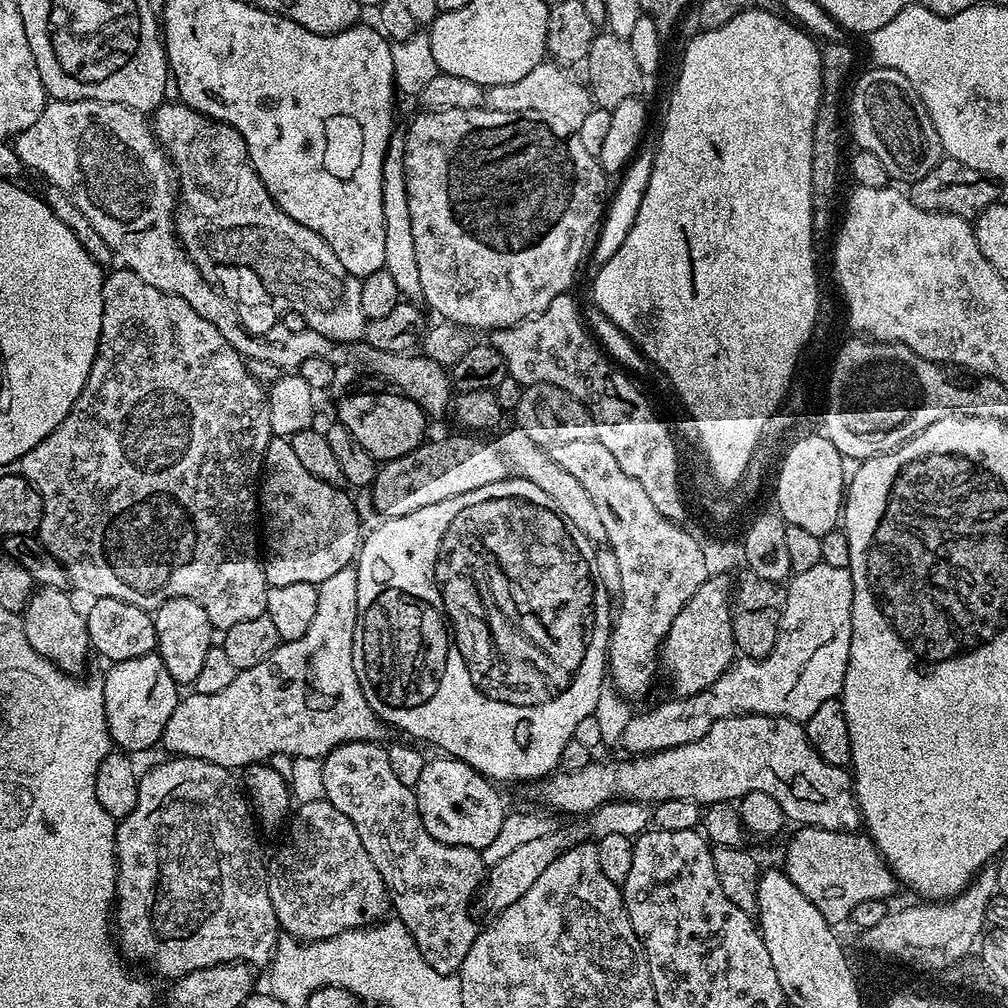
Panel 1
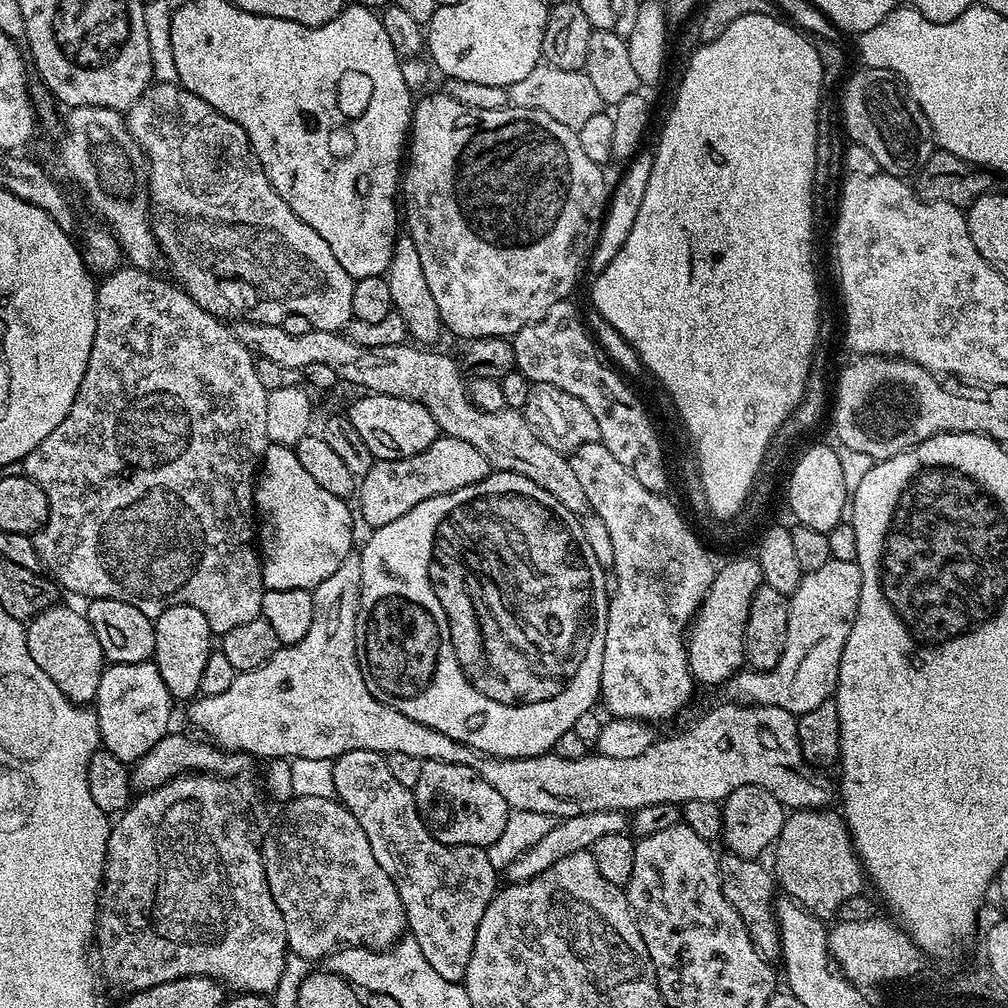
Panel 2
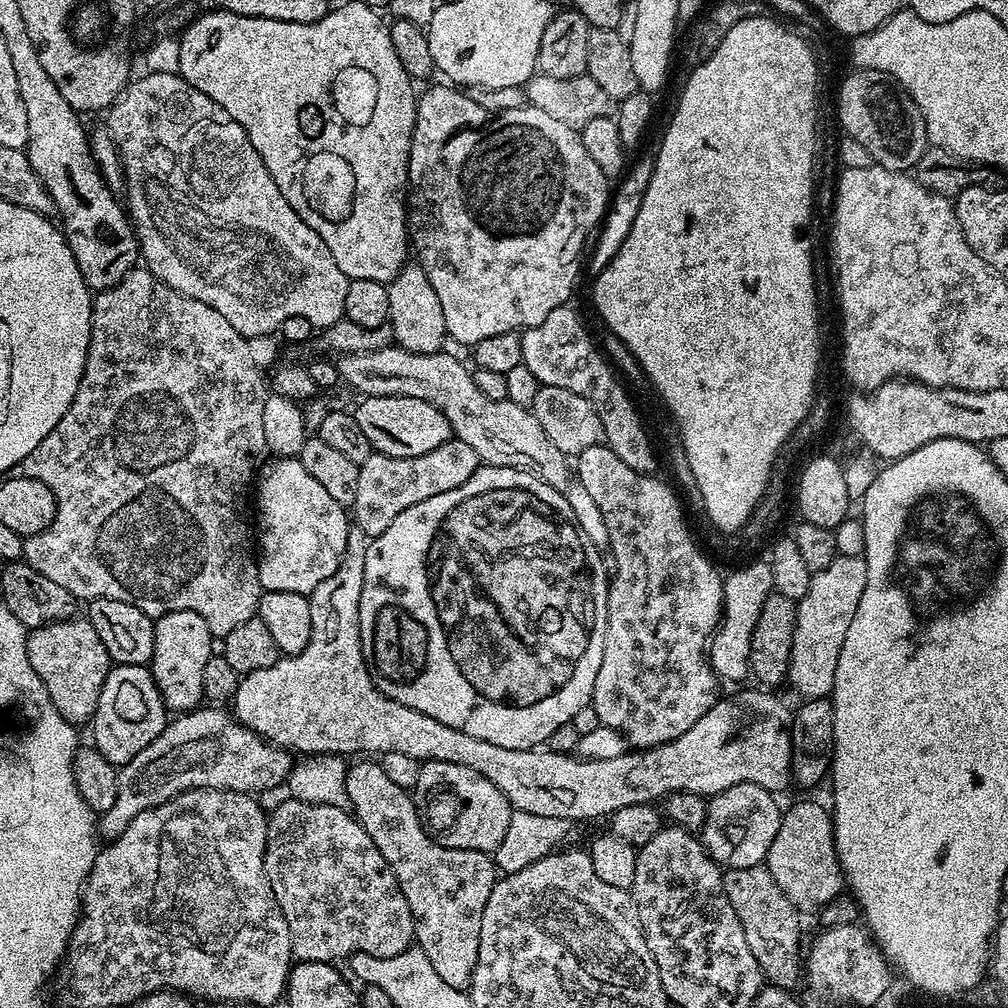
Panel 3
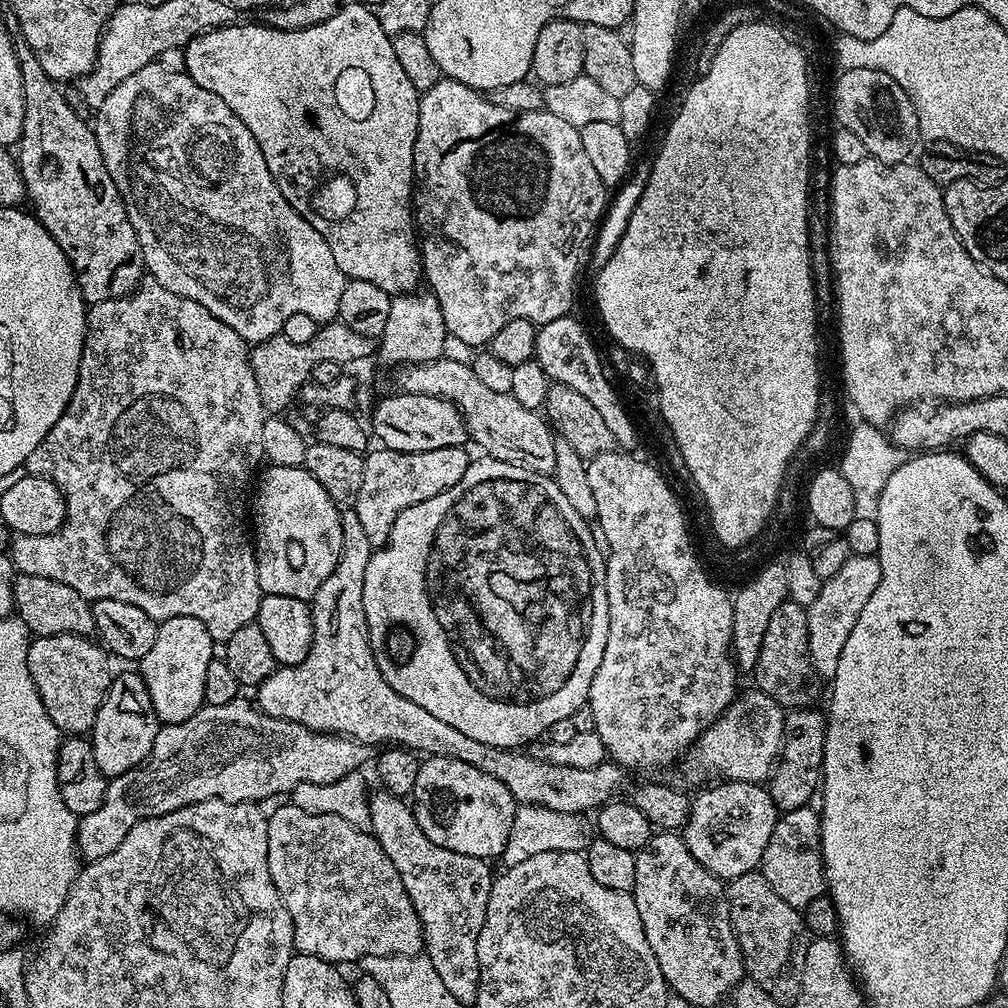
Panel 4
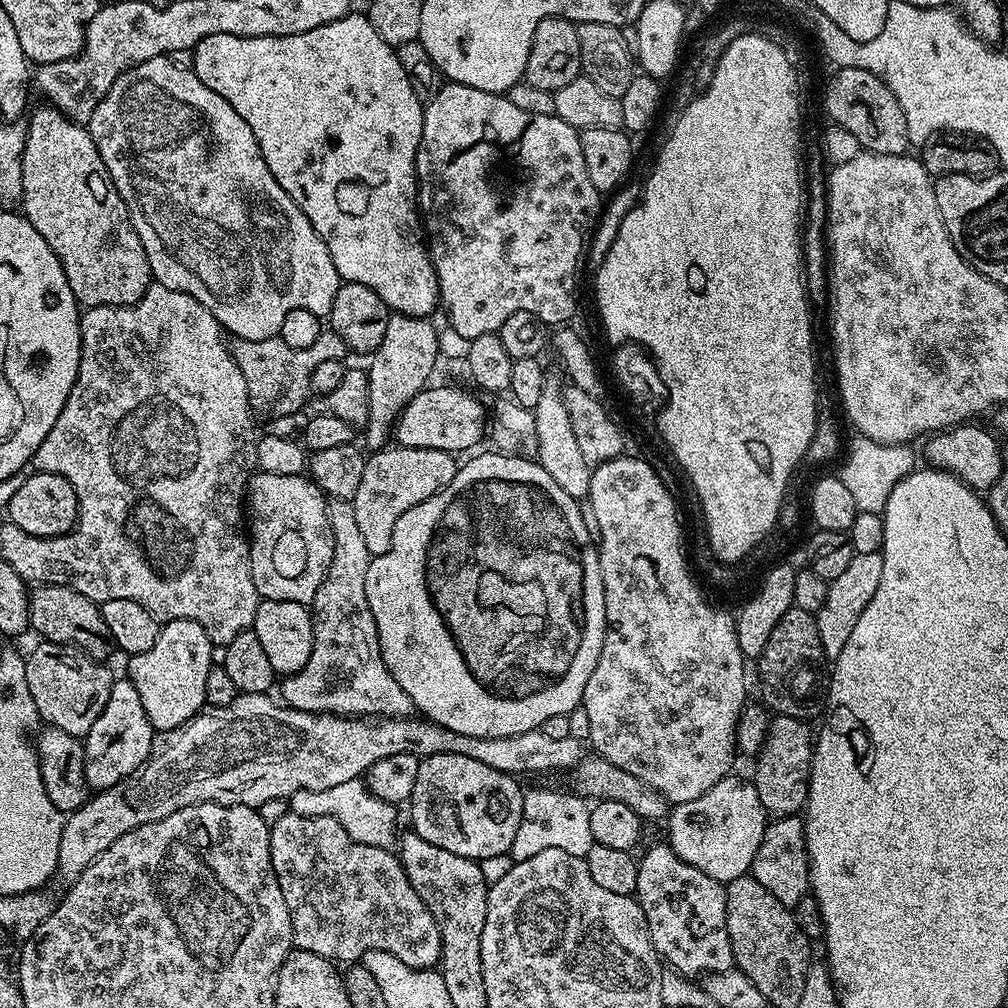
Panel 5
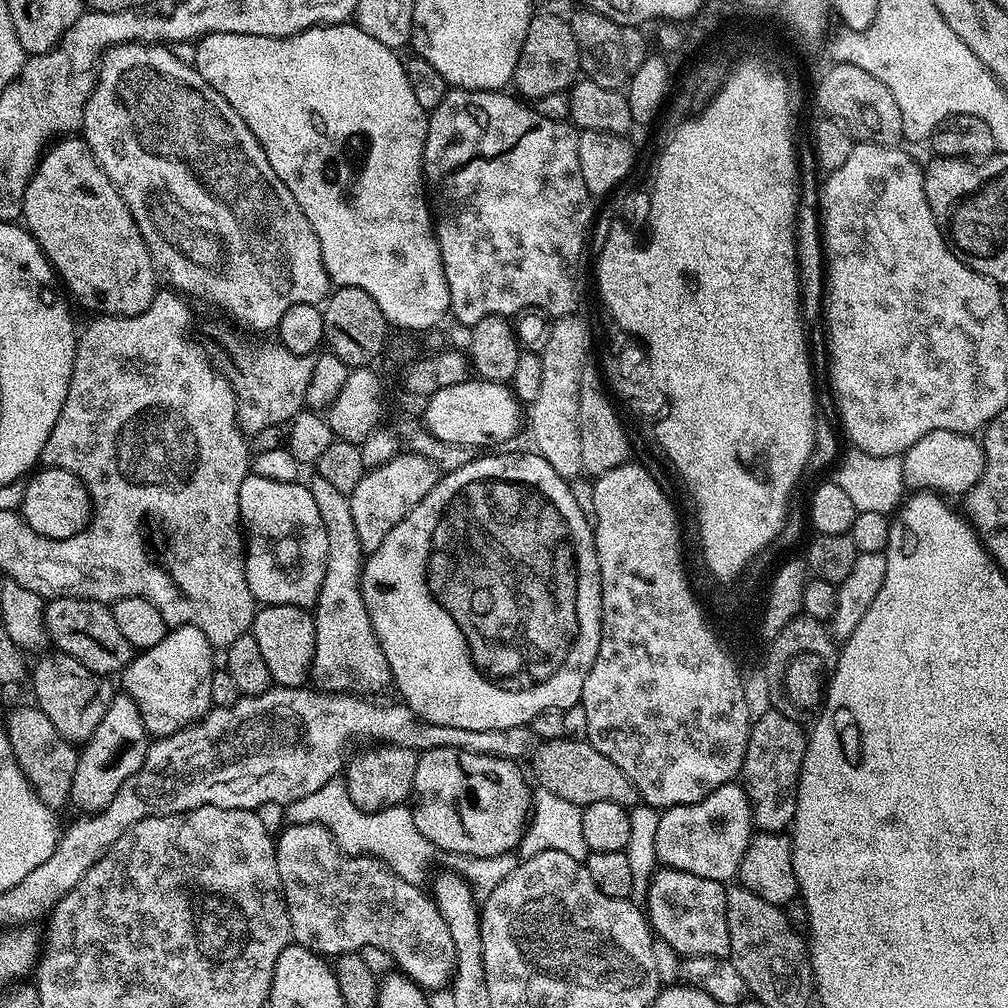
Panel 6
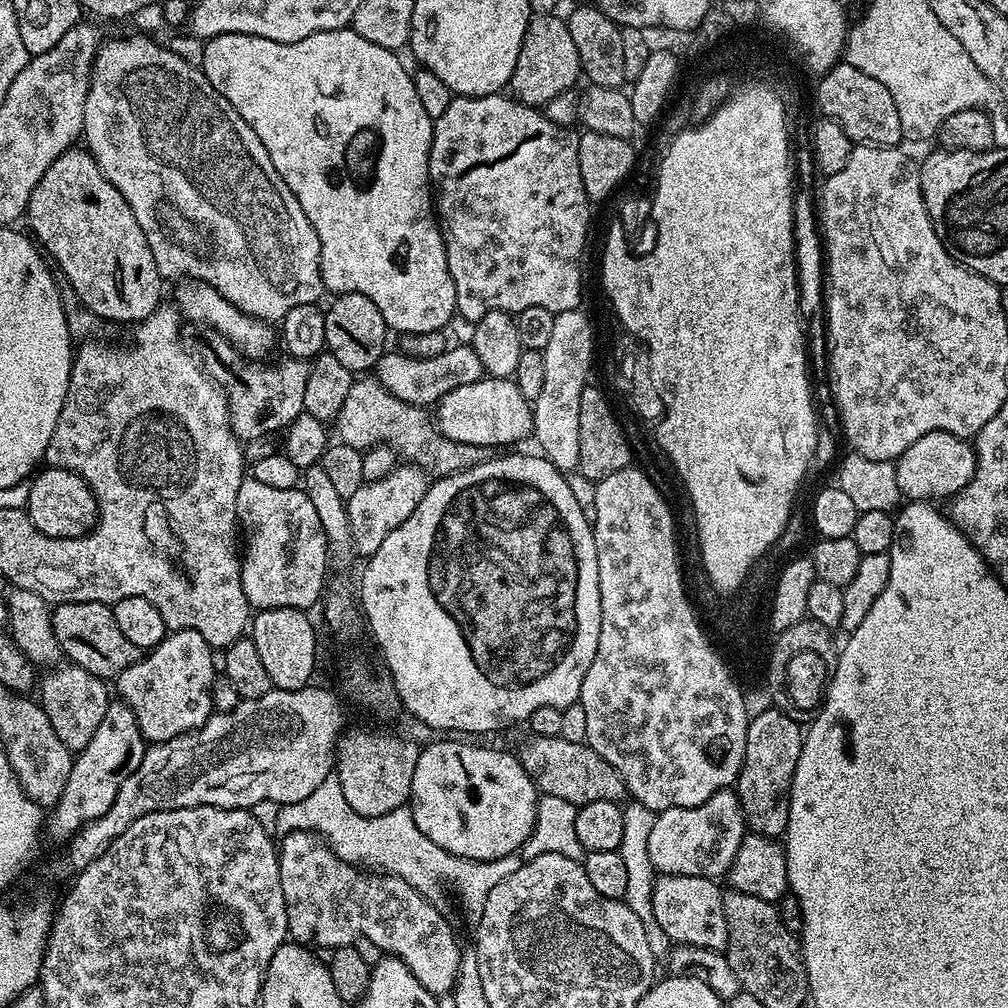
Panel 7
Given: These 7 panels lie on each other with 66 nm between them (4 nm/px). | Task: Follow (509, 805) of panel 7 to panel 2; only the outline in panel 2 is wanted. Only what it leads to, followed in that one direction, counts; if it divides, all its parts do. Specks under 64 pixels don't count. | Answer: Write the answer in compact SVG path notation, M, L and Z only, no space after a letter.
M426 760L415 788L416 809L432 832L443 844L465 844L487 848L506 827L510 813L507 802L472 768L441 760Z

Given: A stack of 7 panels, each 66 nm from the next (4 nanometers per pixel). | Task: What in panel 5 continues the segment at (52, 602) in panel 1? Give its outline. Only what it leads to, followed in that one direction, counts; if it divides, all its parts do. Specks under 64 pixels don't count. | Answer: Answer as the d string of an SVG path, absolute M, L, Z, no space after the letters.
M40 642L37 645L32 653L27 653L24 673L26 686L30 686L30 698L34 698L34 706L38 706L41 721L58 730L66 730L66 734L87 736L110 698L114 673L107 668L107 663L91 660L72 644Z

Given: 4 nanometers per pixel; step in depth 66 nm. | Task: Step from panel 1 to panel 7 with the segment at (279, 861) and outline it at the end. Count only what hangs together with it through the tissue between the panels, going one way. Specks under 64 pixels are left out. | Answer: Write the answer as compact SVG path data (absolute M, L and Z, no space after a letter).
M314 832L283 833L278 851L288 935L295 943L315 946L317 949L335 950L355 945L357 940L363 938L374 942L374 946L378 946L381 953L397 956L412 971L414 978L418 978L418 982L422 982L422 986L426 986L426 990L430 990L433 996L439 998L449 995L456 987L462 945L456 941L447 918L436 909L437 905L418 890L414 890L414 886L386 872L365 870L363 867L339 860L333 854L328 841Z

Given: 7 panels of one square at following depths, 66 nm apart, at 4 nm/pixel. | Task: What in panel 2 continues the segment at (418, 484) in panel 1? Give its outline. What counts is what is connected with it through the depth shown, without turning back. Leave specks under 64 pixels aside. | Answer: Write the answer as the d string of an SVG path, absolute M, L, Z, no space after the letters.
M437 435L436 441L422 454L414 454L410 458L397 460L376 460L365 476L358 480L358 516L375 530L394 522L394 518L402 518L406 510L414 510L418 502L426 502L426 498L434 498L442 494L450 494L454 490L462 490L462 486L474 486L474 482L482 482L490 471L487 458L482 450L474 450L470 442L462 442L462 438L450 438Z

